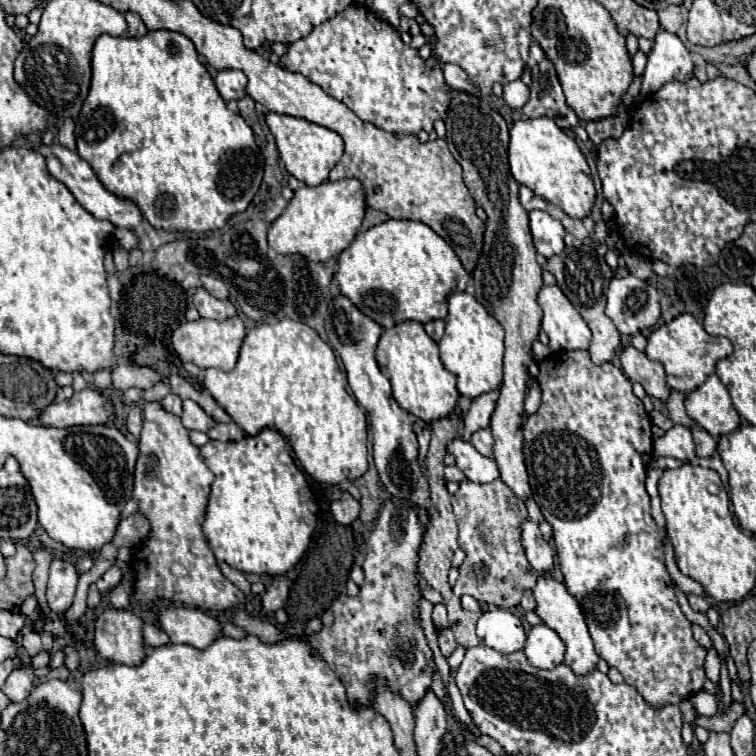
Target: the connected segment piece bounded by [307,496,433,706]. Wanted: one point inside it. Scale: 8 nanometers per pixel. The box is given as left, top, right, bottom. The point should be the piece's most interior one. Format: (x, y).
(377, 633)

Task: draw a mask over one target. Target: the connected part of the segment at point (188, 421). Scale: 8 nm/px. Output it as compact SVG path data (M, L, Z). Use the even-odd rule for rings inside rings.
M183 400L183 426L187 430L201 430L207 432L211 426L215 426L213 418L209 418L193 400Z

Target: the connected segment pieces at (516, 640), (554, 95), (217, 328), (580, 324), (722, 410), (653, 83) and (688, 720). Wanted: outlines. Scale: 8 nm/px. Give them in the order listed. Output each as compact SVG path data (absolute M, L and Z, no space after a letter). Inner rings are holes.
M491 608L481 614L477 622L477 636L481 644L503 654L517 652L525 646L525 630L521 620L501 608Z
M543 58L531 68L531 98L521 108L527 118L551 118L559 128L575 128L579 124L577 114L567 106L555 66L549 58Z
M239 316L229 318L225 322L217 320L195 320L195 322L185 322L173 332L173 350L179 354L179 358L185 362L193 362L199 368L221 368L221 370L233 370L239 358L241 344L245 340L245 324Z
M557 284L543 286L539 290L537 302L543 310L543 332L549 336L549 348L553 352L561 350L587 350L591 340L591 330L583 316L573 308L567 296Z
M715 374L709 376L703 386L687 394L685 406L689 418L713 438L721 438L721 434L729 434L741 426L741 416L733 408L727 388Z
M659 28L653 38L651 52L647 56L641 94L643 96L655 94L663 84L671 80L685 82L691 76L693 76L693 60L689 50L675 34Z
M683 700L681 704L679 704L679 710L681 710L681 718L683 718L683 724L689 724L691 728L695 726L695 708L693 708L693 704L689 702L689 700Z

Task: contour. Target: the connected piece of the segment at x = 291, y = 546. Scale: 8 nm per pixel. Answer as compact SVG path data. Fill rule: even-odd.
M263 430L261 434L245 436L239 442L209 440L205 446L201 446L201 456L207 468L215 474L203 522L203 534L215 558L227 562L239 572L277 576L291 570L309 546L317 524L317 504L303 472L293 462L291 446L285 442L285 438L277 430Z

